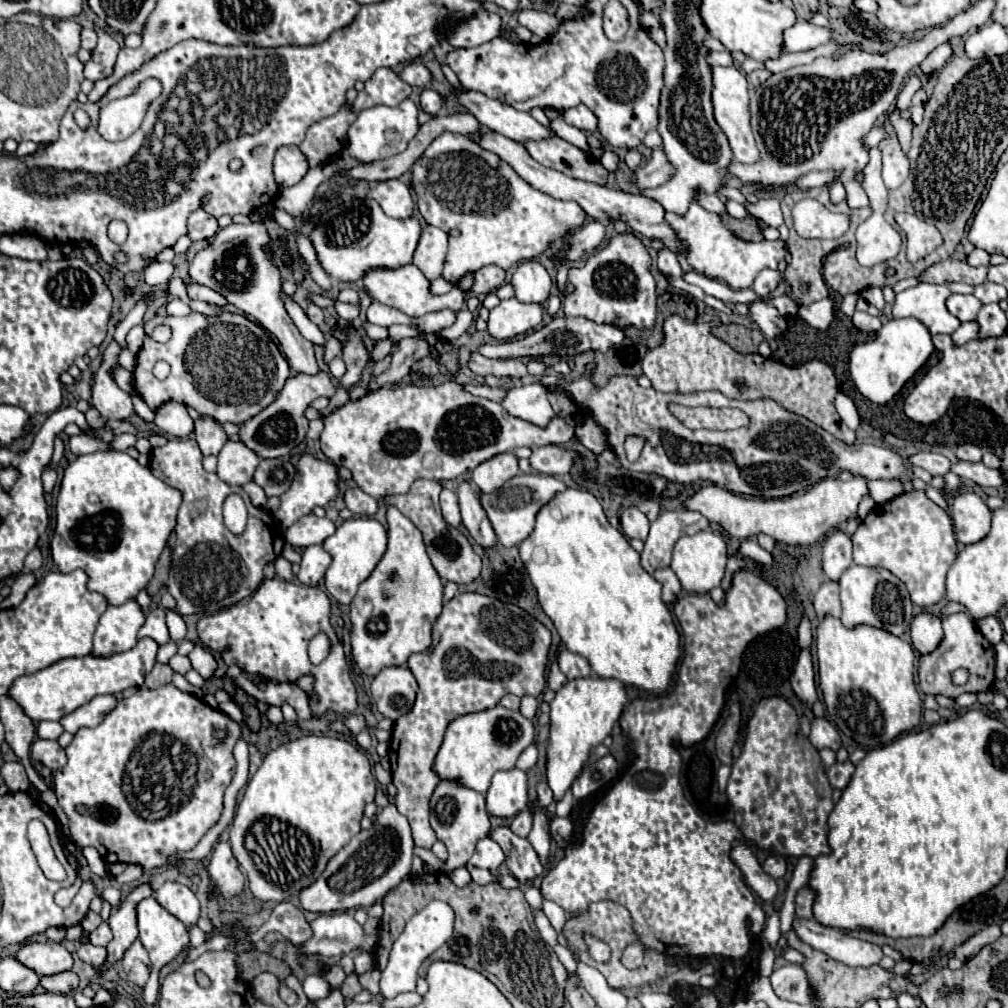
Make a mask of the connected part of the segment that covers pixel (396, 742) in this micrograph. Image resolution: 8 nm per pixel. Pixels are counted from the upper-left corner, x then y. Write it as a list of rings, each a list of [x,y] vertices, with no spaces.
[[[477,592],[457,594],[453,600],[443,604],[443,612],[437,620],[437,646],[425,652],[413,654],[407,662],[409,670],[413,672],[419,684],[417,700],[413,710],[395,722],[391,742],[389,742],[391,776],[397,788],[395,806],[403,816],[407,816],[417,846],[431,848],[437,842],[435,832],[429,826],[429,798],[435,786],[439,784],[439,778],[433,772],[433,760],[443,742],[447,724],[463,714],[495,708],[505,694],[515,694],[515,696],[529,694],[539,698],[545,688],[549,650],[551,650],[551,632],[537,618],[531,618],[531,614],[527,614],[517,604],[505,604],[497,598],[483,596]]]

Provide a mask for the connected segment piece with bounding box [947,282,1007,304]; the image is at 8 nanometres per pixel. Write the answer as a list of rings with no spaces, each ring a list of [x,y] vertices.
[[[947,282],[947,286],[957,292],[957,294],[973,294],[977,296],[983,304],[991,304],[991,302],[1001,302],[1007,298],[1007,290],[1001,284],[995,282],[983,282],[979,286],[965,286],[965,284],[957,284],[957,282]]]

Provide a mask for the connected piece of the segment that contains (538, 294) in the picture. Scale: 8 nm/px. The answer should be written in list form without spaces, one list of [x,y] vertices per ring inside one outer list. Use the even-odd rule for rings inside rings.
[[[521,262],[511,278],[515,298],[523,304],[545,304],[551,290],[551,276],[539,262]]]

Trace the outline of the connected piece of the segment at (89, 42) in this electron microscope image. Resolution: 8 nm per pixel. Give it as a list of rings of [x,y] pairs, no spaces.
[[[83,28],[81,32],[81,46],[85,50],[93,50],[97,46],[97,34],[93,28]]]

